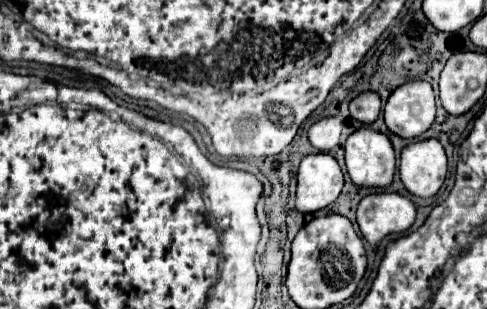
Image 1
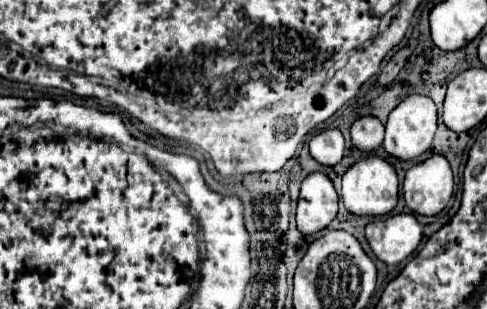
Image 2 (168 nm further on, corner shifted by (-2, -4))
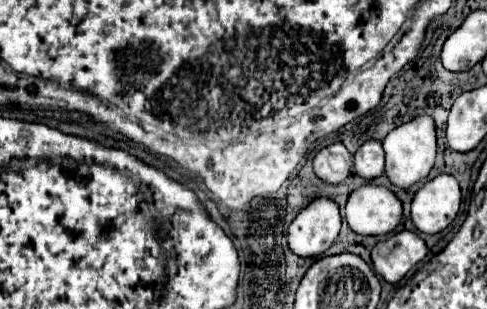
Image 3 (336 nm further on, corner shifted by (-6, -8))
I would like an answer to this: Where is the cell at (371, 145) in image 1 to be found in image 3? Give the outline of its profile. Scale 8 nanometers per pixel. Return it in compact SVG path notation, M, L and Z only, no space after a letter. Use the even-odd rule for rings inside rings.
M378 184L356 188L346 202L346 220L350 228L364 236L380 236L392 232L402 218L402 202L396 194Z

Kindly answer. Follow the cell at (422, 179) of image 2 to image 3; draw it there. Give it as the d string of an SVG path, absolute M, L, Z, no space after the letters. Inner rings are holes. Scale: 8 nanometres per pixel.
M438 174L412 198L412 222L420 232L444 230L460 208L460 186L452 174Z

